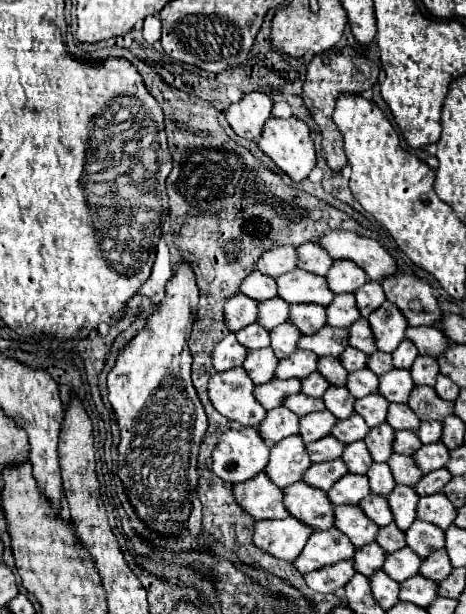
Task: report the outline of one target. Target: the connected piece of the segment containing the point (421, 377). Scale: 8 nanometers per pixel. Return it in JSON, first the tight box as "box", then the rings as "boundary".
{"box":[410,355,438,387],"boundary":[[[418,355],[414,365],[412,365],[412,369],[410,369],[410,375],[412,375],[414,385],[434,387],[434,381],[438,377],[438,363],[436,363],[436,359]]]}

